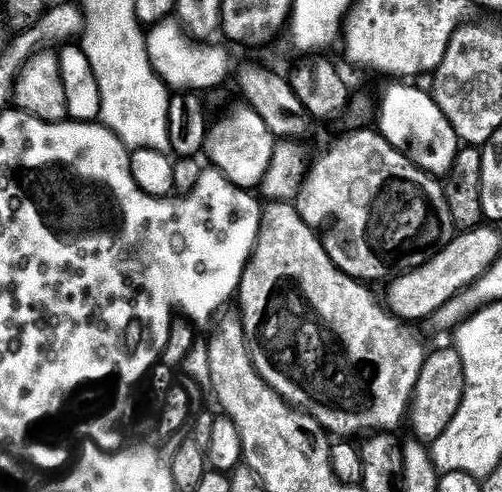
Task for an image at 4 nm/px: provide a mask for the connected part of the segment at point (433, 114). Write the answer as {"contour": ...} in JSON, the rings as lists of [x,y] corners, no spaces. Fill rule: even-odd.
{"contour":[[[394,82],[390,89],[380,96],[380,111],[376,116],[376,124],[382,137],[399,150],[405,150],[416,167],[431,177],[445,177],[454,167],[454,160],[460,151],[458,135],[450,119],[440,110],[437,99],[418,88],[409,88],[409,83]]]}

